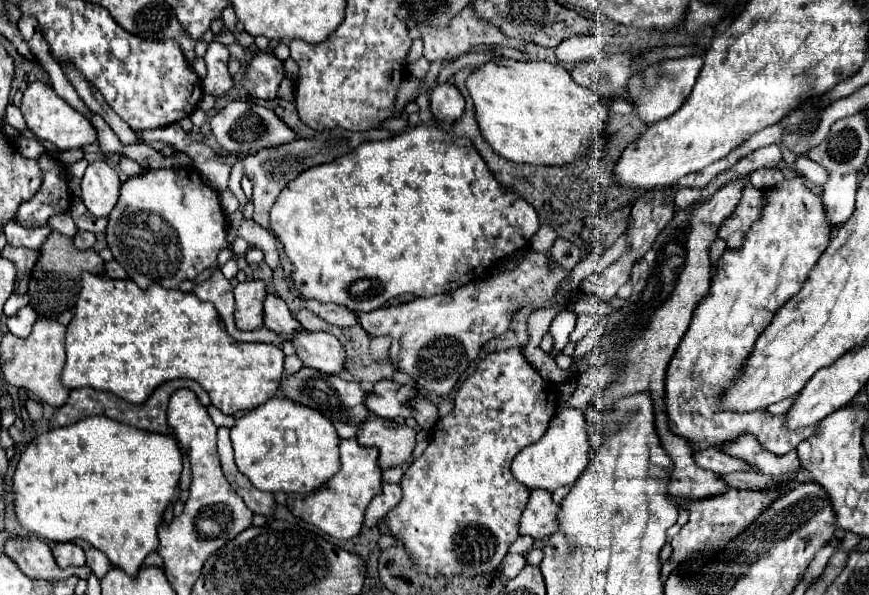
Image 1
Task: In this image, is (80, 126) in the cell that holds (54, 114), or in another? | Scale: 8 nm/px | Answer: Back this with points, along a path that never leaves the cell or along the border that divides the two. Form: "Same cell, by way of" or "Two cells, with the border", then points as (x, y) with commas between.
Same cell, by way of (65, 120)

